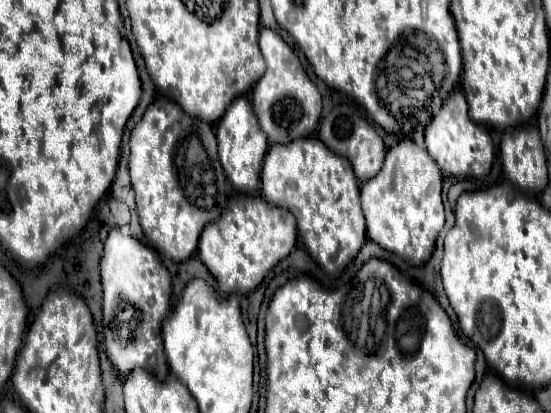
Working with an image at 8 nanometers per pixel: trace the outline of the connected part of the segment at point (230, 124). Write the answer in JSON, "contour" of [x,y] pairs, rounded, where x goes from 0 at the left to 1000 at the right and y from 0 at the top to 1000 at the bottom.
{"contour":[[[436,232],[417,257],[414,271],[403,281],[392,310],[396,334],[396,383],[414,436],[436,465],[461,465],[472,436],[472,407],[486,363],[486,339],[479,339],[479,320],[472,320],[472,300],[465,300],[465,276],[457,271],[457,252],[450,237]]]}

